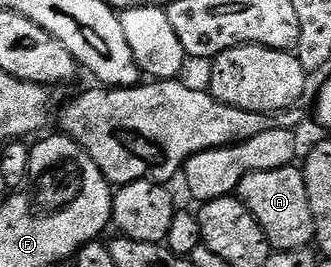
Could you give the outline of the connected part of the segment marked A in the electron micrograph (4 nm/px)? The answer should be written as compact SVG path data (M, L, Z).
M298 166L249 173L239 183L237 197L257 217L257 225L265 233L275 251L302 251L315 243L313 209L305 189L305 177Z

